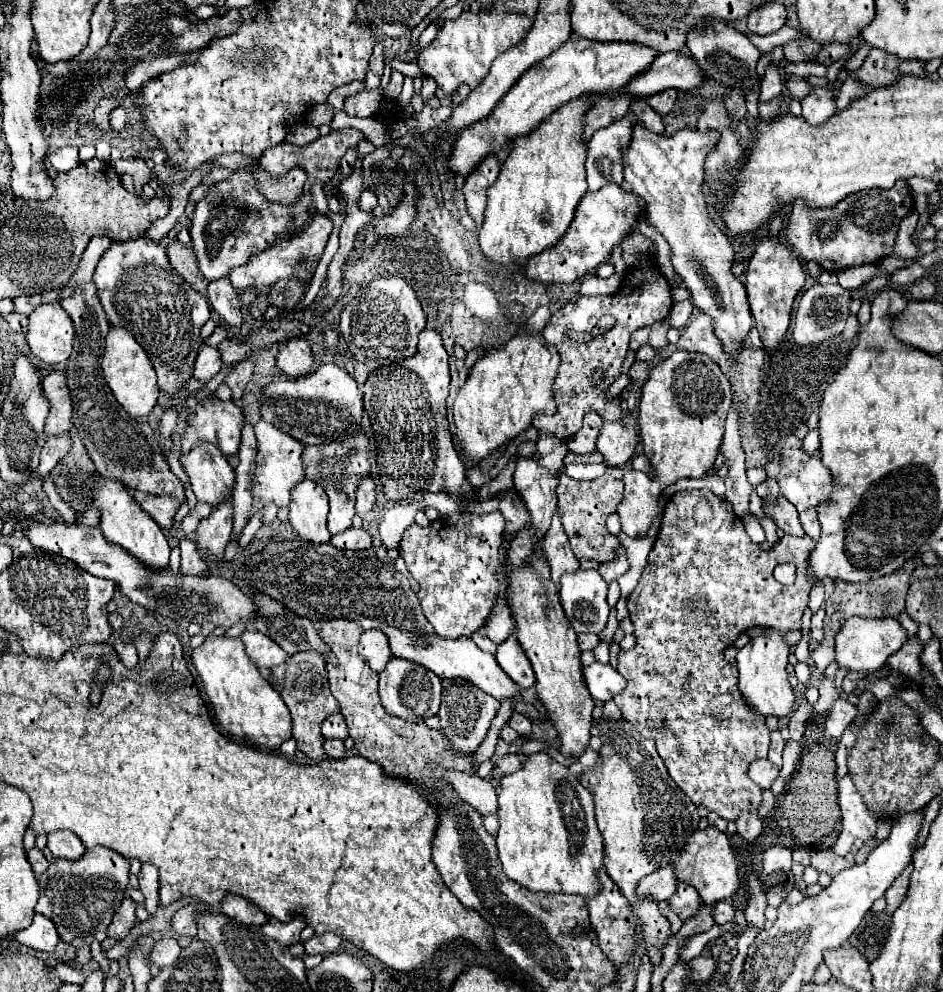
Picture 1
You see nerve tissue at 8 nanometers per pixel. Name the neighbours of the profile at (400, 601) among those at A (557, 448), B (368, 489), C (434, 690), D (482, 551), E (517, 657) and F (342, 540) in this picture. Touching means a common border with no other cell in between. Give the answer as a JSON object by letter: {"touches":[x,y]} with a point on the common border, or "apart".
{"A":"apart","B":"apart","C":{"touches":[419,664]},"D":{"touches":[431,623]},"E":{"touches":[507,674]},"F":{"touches":[348,549]}}

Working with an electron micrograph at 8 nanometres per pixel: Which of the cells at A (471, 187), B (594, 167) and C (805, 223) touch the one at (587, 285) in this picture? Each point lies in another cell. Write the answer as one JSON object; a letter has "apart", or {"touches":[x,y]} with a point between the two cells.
{"A":"apart","B":"apart","C":"apart"}

